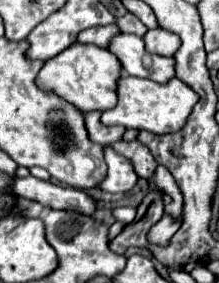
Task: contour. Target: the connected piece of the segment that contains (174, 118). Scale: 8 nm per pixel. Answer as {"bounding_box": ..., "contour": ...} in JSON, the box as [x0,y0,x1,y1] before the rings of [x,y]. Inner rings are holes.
{"bounding_box":[101,75,199,133],"contour":[[[123,75],[117,81],[117,97],[119,97],[119,103],[115,105],[115,109],[103,111],[101,123],[103,125],[123,125],[123,127],[131,127],[131,129],[145,129],[151,133],[179,131],[185,125],[191,109],[199,101],[197,93],[191,87],[187,87],[183,81],[179,81],[177,77],[169,79],[169,83],[155,83],[149,79],[137,79],[131,75]]]}

